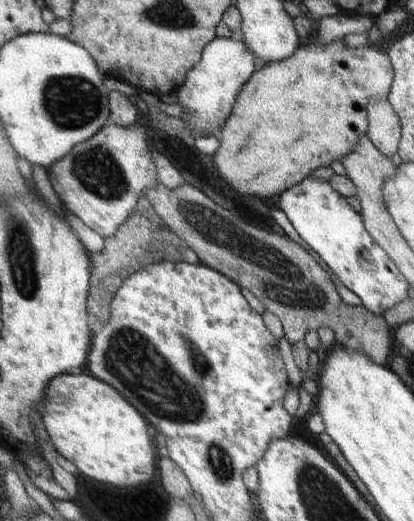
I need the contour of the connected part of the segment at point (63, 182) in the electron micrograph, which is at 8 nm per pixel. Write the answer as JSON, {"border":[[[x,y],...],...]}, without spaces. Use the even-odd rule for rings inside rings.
{"border":[[[135,123],[131,128],[113,124],[105,127],[105,130],[73,147],[71,152],[47,168],[48,176],[63,208],[75,214],[102,237],[114,235],[131,216],[144,190],[159,183],[157,166],[153,162],[153,150],[148,135],[145,134],[145,128]]]}

